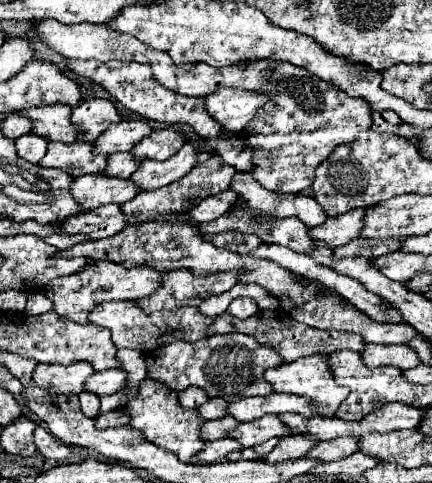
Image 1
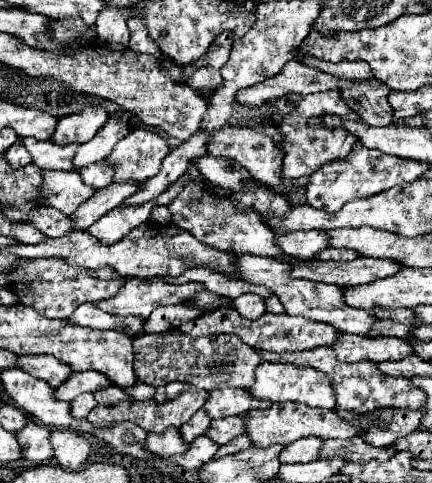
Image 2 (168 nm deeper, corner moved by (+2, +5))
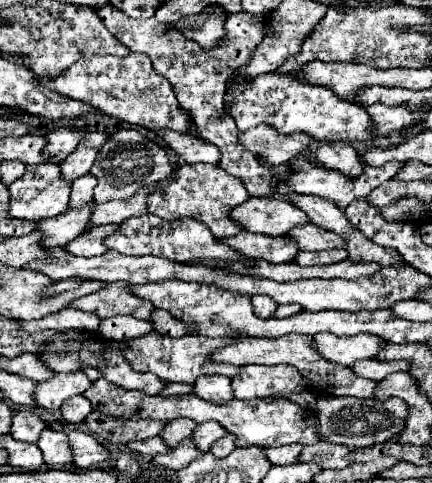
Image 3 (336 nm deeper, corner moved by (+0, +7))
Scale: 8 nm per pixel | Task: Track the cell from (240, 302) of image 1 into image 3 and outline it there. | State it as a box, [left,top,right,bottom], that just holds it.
[251,296,279,318]

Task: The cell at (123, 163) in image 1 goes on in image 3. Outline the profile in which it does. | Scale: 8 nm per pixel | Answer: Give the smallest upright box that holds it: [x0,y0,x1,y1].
[69,174,95,208]

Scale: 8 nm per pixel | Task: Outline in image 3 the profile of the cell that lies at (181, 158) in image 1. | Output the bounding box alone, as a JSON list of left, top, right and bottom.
[37,202,95,248]

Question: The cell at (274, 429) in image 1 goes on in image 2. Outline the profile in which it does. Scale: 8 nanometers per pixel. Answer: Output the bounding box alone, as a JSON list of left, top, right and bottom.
[205,416,245,444]

